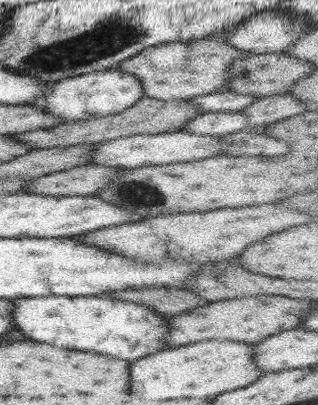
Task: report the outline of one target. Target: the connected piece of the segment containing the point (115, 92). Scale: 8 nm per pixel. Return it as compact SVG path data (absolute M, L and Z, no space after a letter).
M110 68L48 83L46 96L35 104L67 121L88 120L118 114L143 97L142 81L128 72Z

